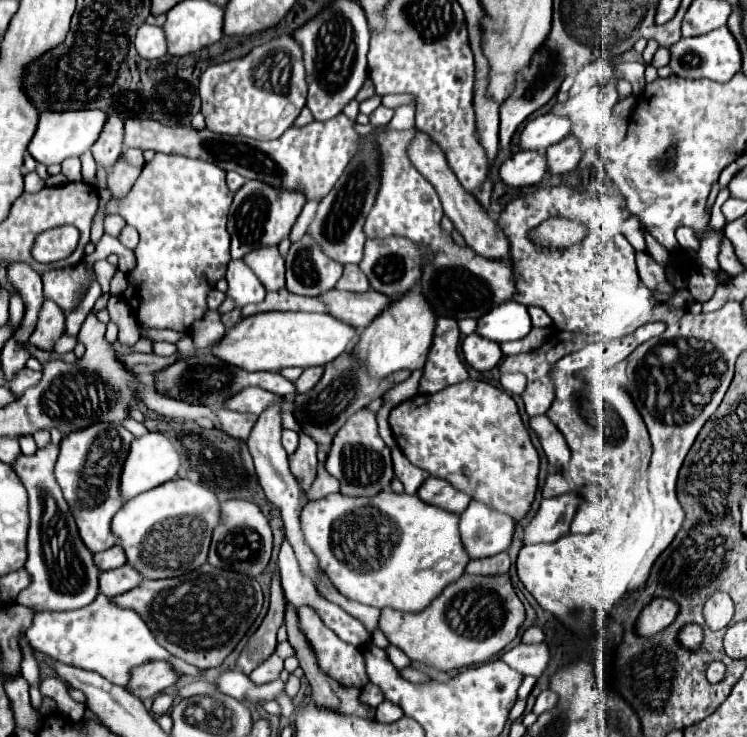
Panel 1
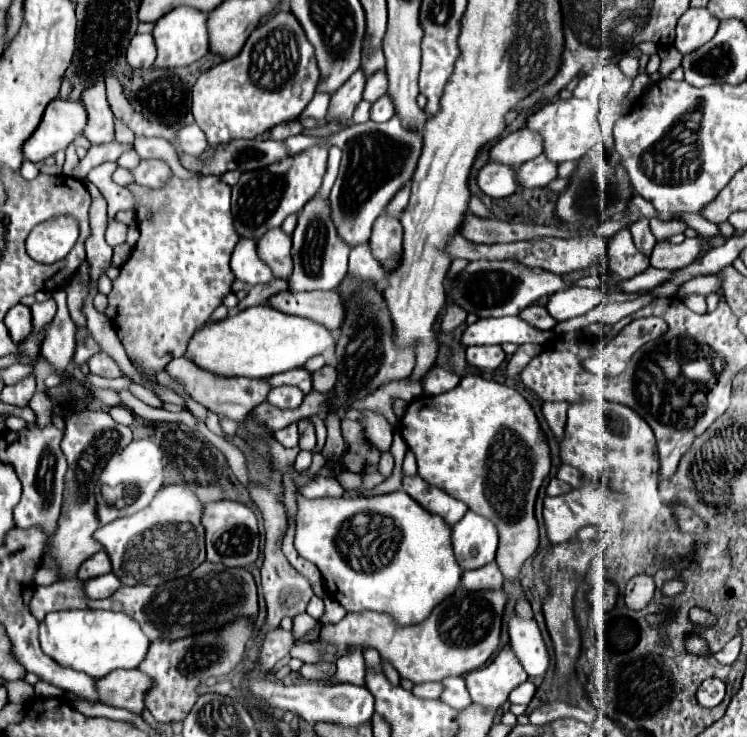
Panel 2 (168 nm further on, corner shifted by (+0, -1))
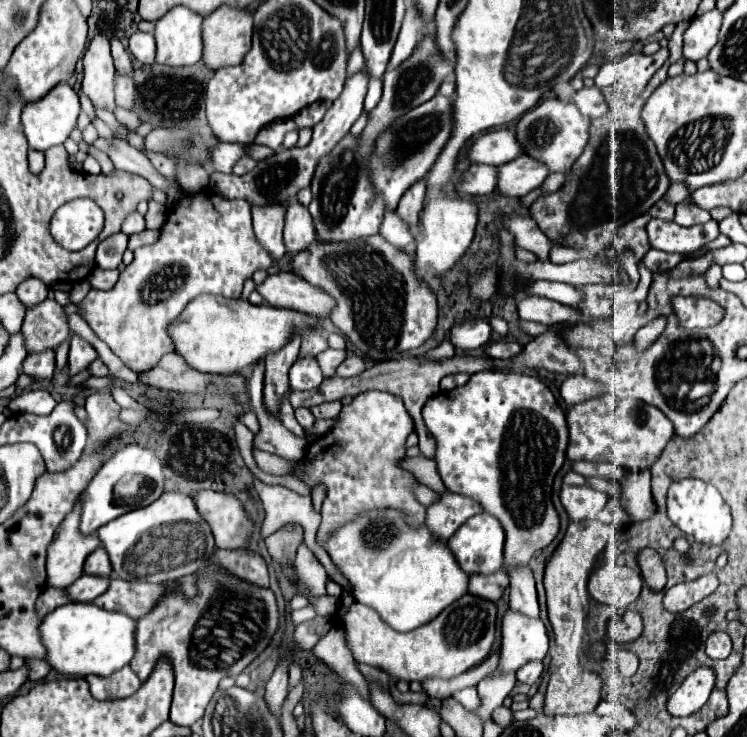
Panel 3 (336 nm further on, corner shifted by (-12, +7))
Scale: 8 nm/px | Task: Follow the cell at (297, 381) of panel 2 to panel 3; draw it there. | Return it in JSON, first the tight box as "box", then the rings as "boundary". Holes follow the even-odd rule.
{"box":[316,348,348,378],"boundary":[[[332,348],[324,350],[322,354],[318,354],[318,356],[316,356],[316,360],[318,360],[318,366],[320,366],[320,370],[322,370],[324,378],[334,376],[334,370],[338,368],[338,364],[340,364],[346,356],[348,356],[348,352],[346,352],[346,350],[332,350]]]}

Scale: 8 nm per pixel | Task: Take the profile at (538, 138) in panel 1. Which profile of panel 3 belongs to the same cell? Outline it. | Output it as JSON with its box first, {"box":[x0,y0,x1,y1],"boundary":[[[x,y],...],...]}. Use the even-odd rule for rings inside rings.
{"box":[470,128,524,166],"boundary":[[[502,128],[482,134],[470,148],[470,160],[476,164],[490,164],[500,166],[510,160],[516,160],[524,154],[522,144],[514,128]]]}

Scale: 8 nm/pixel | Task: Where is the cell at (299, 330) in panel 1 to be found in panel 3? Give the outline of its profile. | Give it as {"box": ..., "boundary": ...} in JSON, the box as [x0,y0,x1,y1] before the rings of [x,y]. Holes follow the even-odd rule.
{"box":[168,296,322,374],"boundary":[[[198,296],[196,300],[192,300],[192,304],[188,304],[188,308],[184,308],[184,312],[180,314],[180,320],[176,320],[176,324],[172,324],[168,332],[172,332],[176,352],[180,352],[184,360],[192,364],[192,368],[200,372],[208,372],[208,374],[236,374],[246,368],[252,368],[258,362],[264,362],[268,354],[282,350],[294,336],[302,338],[306,330],[312,330],[318,326],[322,326],[320,320],[304,312],[274,308],[270,304],[254,306],[248,300],[240,300],[240,298],[224,300],[222,296]]]}

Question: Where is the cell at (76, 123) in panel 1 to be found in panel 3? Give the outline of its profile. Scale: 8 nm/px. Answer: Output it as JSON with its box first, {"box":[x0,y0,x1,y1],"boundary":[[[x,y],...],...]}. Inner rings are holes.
{"box":[22,84,80,152],"boundary":[[[58,84],[56,90],[52,90],[48,96],[44,96],[44,100],[40,100],[40,104],[28,104],[28,108],[22,108],[22,126],[30,148],[44,152],[52,146],[64,144],[64,140],[76,128],[78,116],[80,116],[78,92],[68,84]]]}

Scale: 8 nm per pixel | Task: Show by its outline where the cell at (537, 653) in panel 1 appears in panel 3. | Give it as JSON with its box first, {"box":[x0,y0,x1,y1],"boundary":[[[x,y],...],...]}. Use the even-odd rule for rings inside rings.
{"box":[508,568,540,618],"boundary":[[[526,568],[524,572],[508,572],[508,574],[512,580],[512,584],[510,584],[510,610],[524,614],[524,616],[540,618],[532,570]]]}

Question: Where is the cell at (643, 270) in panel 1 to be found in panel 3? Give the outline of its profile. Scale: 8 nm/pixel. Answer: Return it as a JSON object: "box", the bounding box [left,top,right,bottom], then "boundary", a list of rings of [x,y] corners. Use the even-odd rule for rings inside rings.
{"box":[650,200,674,222],"boundary":[[[660,200],[658,204],[654,204],[654,206],[650,208],[650,216],[652,216],[652,218],[666,220],[666,222],[672,222],[672,220],[674,220],[674,206],[672,206],[672,204],[666,204],[664,200]]]}

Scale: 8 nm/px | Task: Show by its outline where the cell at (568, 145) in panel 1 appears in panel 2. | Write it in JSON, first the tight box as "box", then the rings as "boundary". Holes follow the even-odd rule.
{"box":[514,154,558,188],"boundary":[[[540,154],[534,160],[514,166],[514,170],[516,170],[516,180],[520,188],[542,188],[556,178],[558,164],[546,160],[546,156]]]}

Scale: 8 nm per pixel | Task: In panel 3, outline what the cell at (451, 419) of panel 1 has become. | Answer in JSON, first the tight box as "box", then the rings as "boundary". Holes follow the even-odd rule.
{"box":[422,370,568,568],"boundary":[[[486,370],[476,372],[470,380],[450,392],[432,396],[424,408],[422,418],[428,432],[436,440],[436,464],[444,486],[450,492],[464,494],[482,504],[486,512],[496,516],[506,532],[504,568],[528,566],[530,558],[546,548],[558,534],[558,514],[552,504],[552,482],[566,458],[568,426],[562,408],[554,394],[538,378],[520,372]]]}

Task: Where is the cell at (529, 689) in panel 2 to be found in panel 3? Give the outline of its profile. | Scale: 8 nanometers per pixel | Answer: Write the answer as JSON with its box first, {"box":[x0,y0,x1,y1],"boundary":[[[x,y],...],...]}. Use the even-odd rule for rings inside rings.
{"box":[516,662,542,686],"boundary":[[[532,662],[532,664],[526,664],[524,668],[520,668],[520,674],[516,674],[518,682],[524,682],[528,686],[532,686],[542,674],[542,662]]]}

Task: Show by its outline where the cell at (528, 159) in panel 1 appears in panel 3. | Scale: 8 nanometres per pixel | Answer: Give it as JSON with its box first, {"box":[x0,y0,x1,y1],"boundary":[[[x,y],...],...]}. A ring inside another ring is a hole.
{"box":[460,164,498,194],"boundary":[[[472,164],[460,182],[462,194],[492,194],[498,188],[498,168],[488,164]]]}

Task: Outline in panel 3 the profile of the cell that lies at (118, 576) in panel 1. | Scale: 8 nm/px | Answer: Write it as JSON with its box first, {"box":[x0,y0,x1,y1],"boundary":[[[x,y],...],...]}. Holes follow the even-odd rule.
{"box":[66,574,112,602],"boundary":[[[84,574],[80,576],[80,580],[76,580],[72,586],[66,588],[68,596],[72,596],[74,602],[92,602],[94,598],[98,598],[100,594],[104,594],[110,588],[112,576],[104,578],[104,576],[90,576]]]}

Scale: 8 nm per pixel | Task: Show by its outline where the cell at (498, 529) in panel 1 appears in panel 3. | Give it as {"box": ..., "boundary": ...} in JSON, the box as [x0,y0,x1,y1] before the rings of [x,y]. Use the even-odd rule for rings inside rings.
{"box":[448,512,504,574],"boundary":[[[480,512],[466,520],[448,540],[458,564],[468,574],[488,574],[502,568],[504,528],[488,512]]]}

